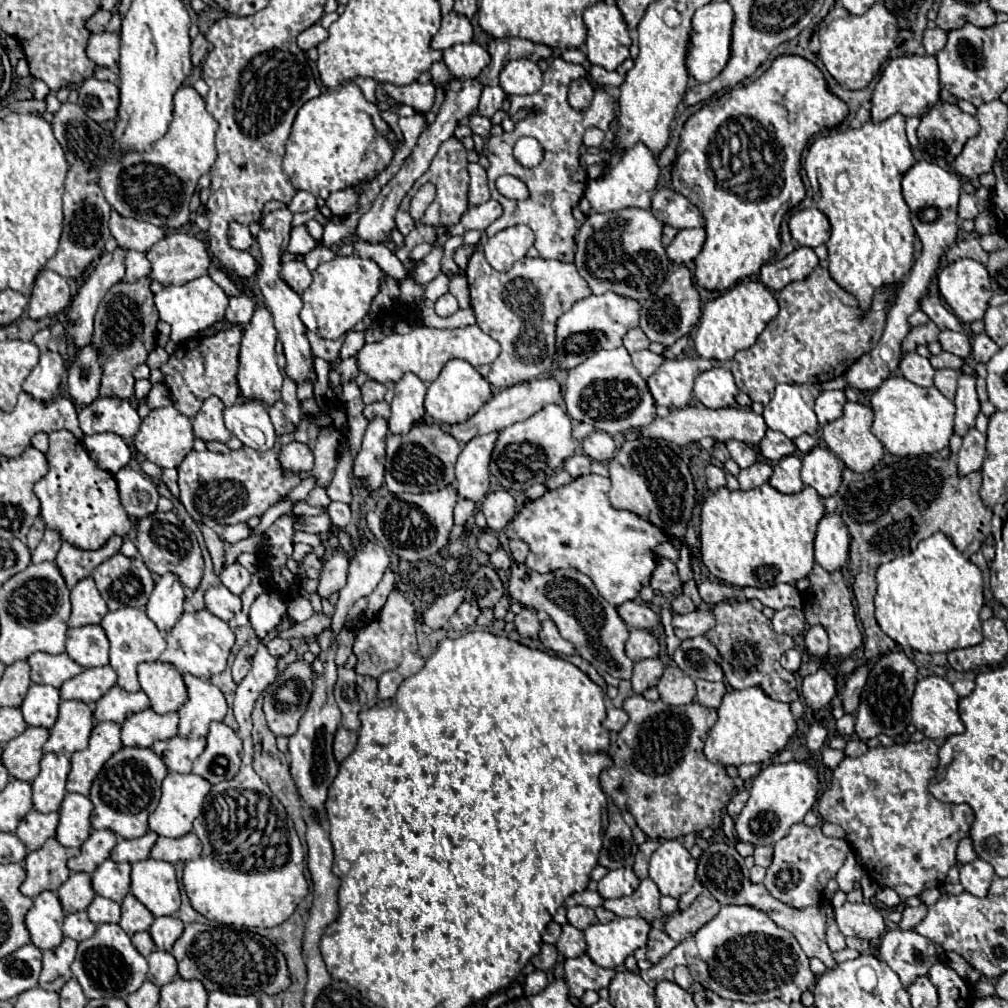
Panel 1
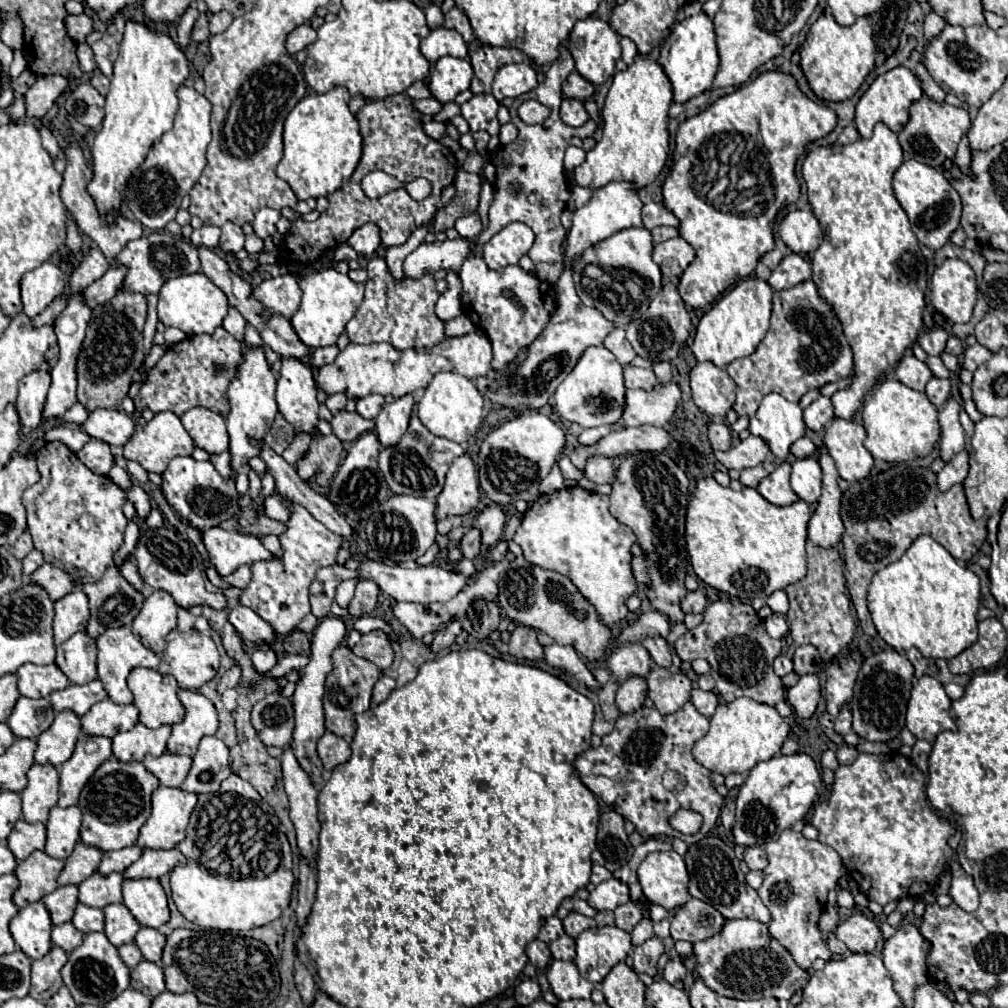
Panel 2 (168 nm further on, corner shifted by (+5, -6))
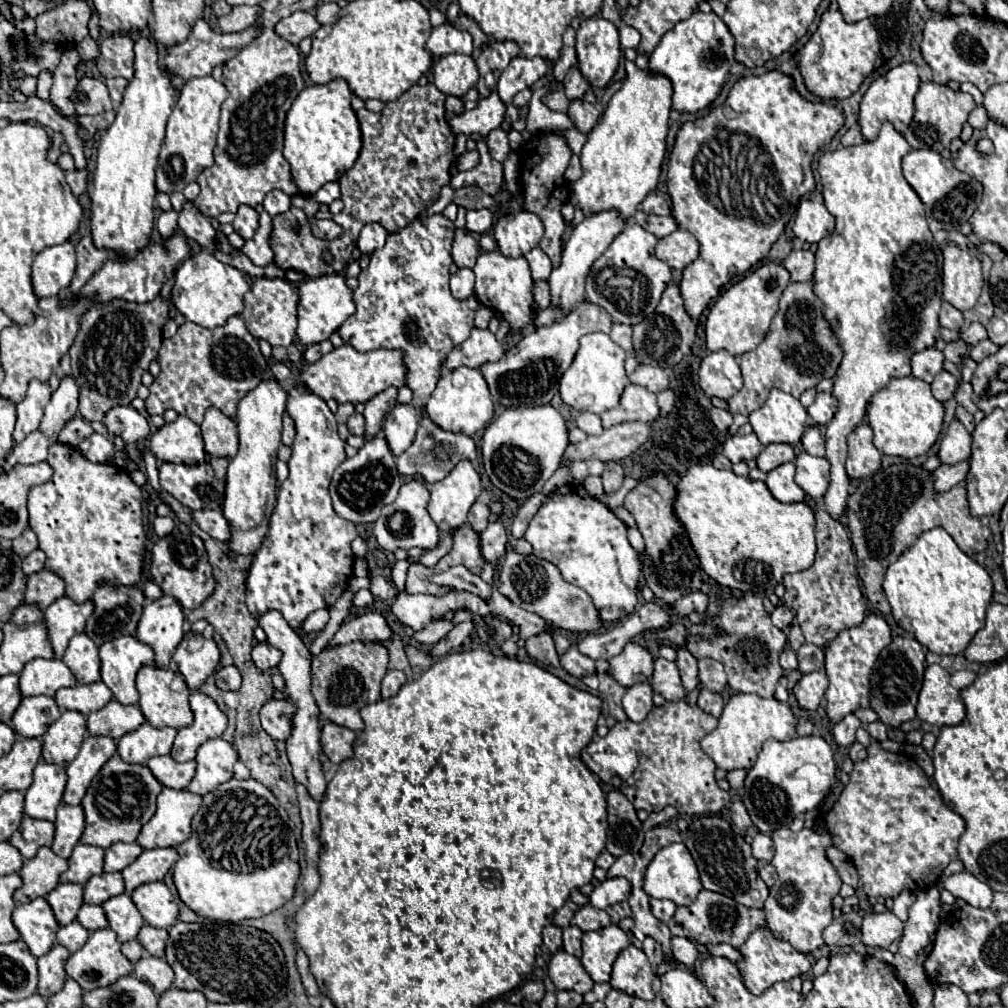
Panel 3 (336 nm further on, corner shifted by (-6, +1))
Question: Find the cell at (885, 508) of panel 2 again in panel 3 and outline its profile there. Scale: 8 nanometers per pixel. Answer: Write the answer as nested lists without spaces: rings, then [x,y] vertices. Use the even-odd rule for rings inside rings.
[[[903,461],[881,469],[875,475],[863,479],[847,501],[847,527],[851,531],[851,541],[857,553],[857,571],[865,587],[869,603],[883,615],[891,613],[889,601],[883,593],[883,577],[891,563],[903,555],[923,531],[933,527],[943,527],[969,557],[985,551],[987,539],[991,537],[989,527],[979,519],[971,517],[967,505],[965,485],[955,485],[947,493],[933,491],[933,475],[925,471],[919,463]]]

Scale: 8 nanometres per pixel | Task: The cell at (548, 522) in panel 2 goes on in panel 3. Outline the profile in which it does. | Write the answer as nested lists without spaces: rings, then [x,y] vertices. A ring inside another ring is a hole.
[[[563,485],[549,495],[523,537],[533,545],[533,555],[557,565],[565,581],[591,595],[603,623],[621,621],[635,611],[641,563],[627,539],[627,525],[581,485]],[[615,561],[619,573],[615,573]]]

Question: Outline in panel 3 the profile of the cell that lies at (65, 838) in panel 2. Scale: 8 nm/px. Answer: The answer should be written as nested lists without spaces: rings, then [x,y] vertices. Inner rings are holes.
[[[61,803],[57,807],[57,819],[55,819],[55,841],[51,845],[53,853],[69,859],[73,853],[73,847],[79,843],[85,829],[85,815],[81,805],[65,805]]]

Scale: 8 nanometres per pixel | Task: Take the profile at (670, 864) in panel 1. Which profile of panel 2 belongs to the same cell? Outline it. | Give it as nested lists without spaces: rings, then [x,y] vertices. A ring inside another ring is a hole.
[[[652,852],[638,868],[638,880],[644,898],[652,904],[660,904],[666,910],[682,906],[690,900],[688,874],[684,858],[670,852]]]

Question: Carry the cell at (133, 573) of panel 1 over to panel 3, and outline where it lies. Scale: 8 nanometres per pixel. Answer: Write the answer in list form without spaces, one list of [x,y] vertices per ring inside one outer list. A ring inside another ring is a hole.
[[[101,585],[91,599],[95,611],[87,621],[85,635],[89,635],[95,645],[103,645],[121,635],[135,635],[145,601],[137,587]]]

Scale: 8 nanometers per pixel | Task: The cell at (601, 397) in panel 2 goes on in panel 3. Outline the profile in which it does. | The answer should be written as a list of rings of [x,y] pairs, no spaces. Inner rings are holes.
[[[589,333],[581,337],[581,347],[571,363],[571,367],[563,373],[559,381],[561,401],[579,411],[591,411],[601,415],[607,409],[619,405],[619,397],[623,389],[629,385],[623,363],[627,359],[627,351],[623,351],[617,343],[611,341],[607,333]]]

